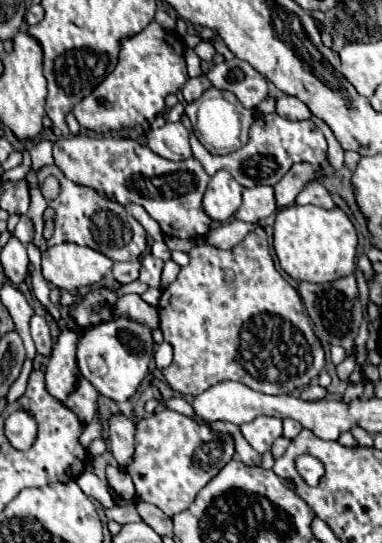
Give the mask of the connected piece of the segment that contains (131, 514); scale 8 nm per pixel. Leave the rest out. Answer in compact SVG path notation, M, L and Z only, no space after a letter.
M114 506L112 510L108 510L108 514L118 524L130 524L130 522L140 522L142 520L134 506Z

